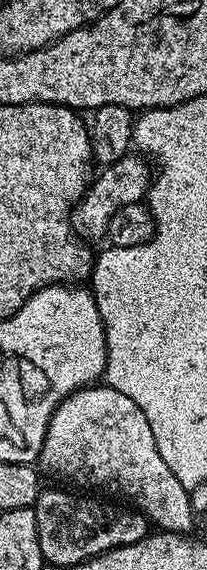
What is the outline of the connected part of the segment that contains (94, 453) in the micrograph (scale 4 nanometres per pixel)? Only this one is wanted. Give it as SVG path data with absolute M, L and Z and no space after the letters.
M106 385L87 386L71 393L50 419L40 466L62 478L64 473L95 477L95 469L127 469L127 461L161 461L145 413L133 399Z

